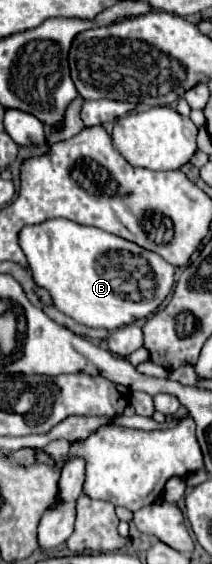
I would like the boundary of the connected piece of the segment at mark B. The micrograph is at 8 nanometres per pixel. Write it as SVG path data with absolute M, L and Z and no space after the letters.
M48 219L36 225L26 225L18 233L18 241L26 255L28 269L32 271L36 285L50 293L52 303L62 313L86 327L102 327L112 331L136 319L146 319L162 305L162 301L174 285L176 269L170 263L166 263L160 255L154 255L152 251L138 247L136 243L130 243L98 227L86 227L68 219Z

